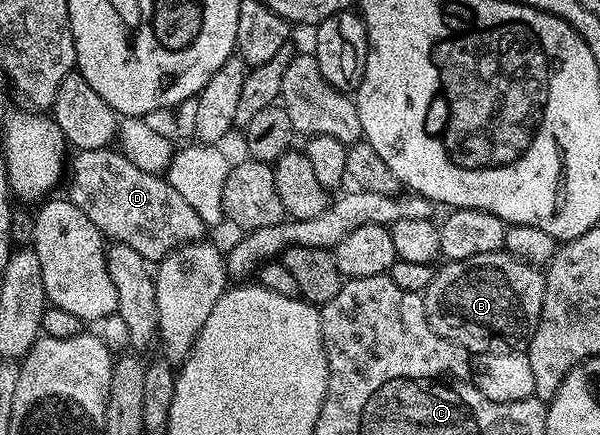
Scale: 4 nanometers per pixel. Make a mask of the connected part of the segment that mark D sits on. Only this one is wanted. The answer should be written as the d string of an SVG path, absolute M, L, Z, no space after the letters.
M116 148L76 150L67 165L67 185L68 181L67 200L99 227L102 237L127 243L151 263L160 261L178 245L206 236L203 219L164 176L141 171Z

